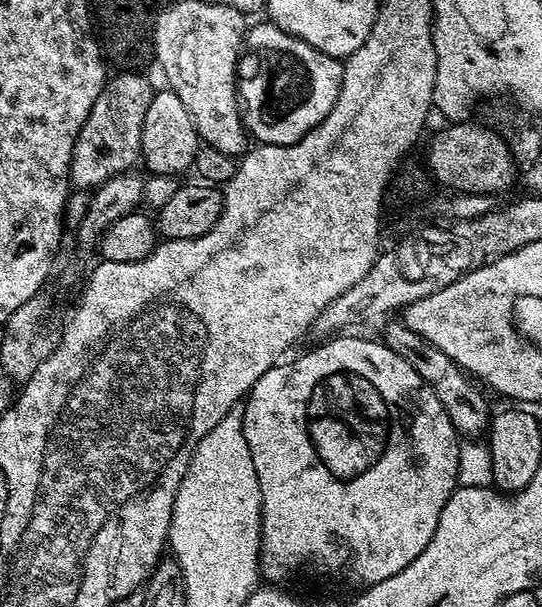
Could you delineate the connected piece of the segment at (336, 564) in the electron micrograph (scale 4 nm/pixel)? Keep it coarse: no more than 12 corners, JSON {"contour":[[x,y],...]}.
{"contour":[[352,333],[244,403],[260,573],[402,573],[458,484],[434,389]]}

